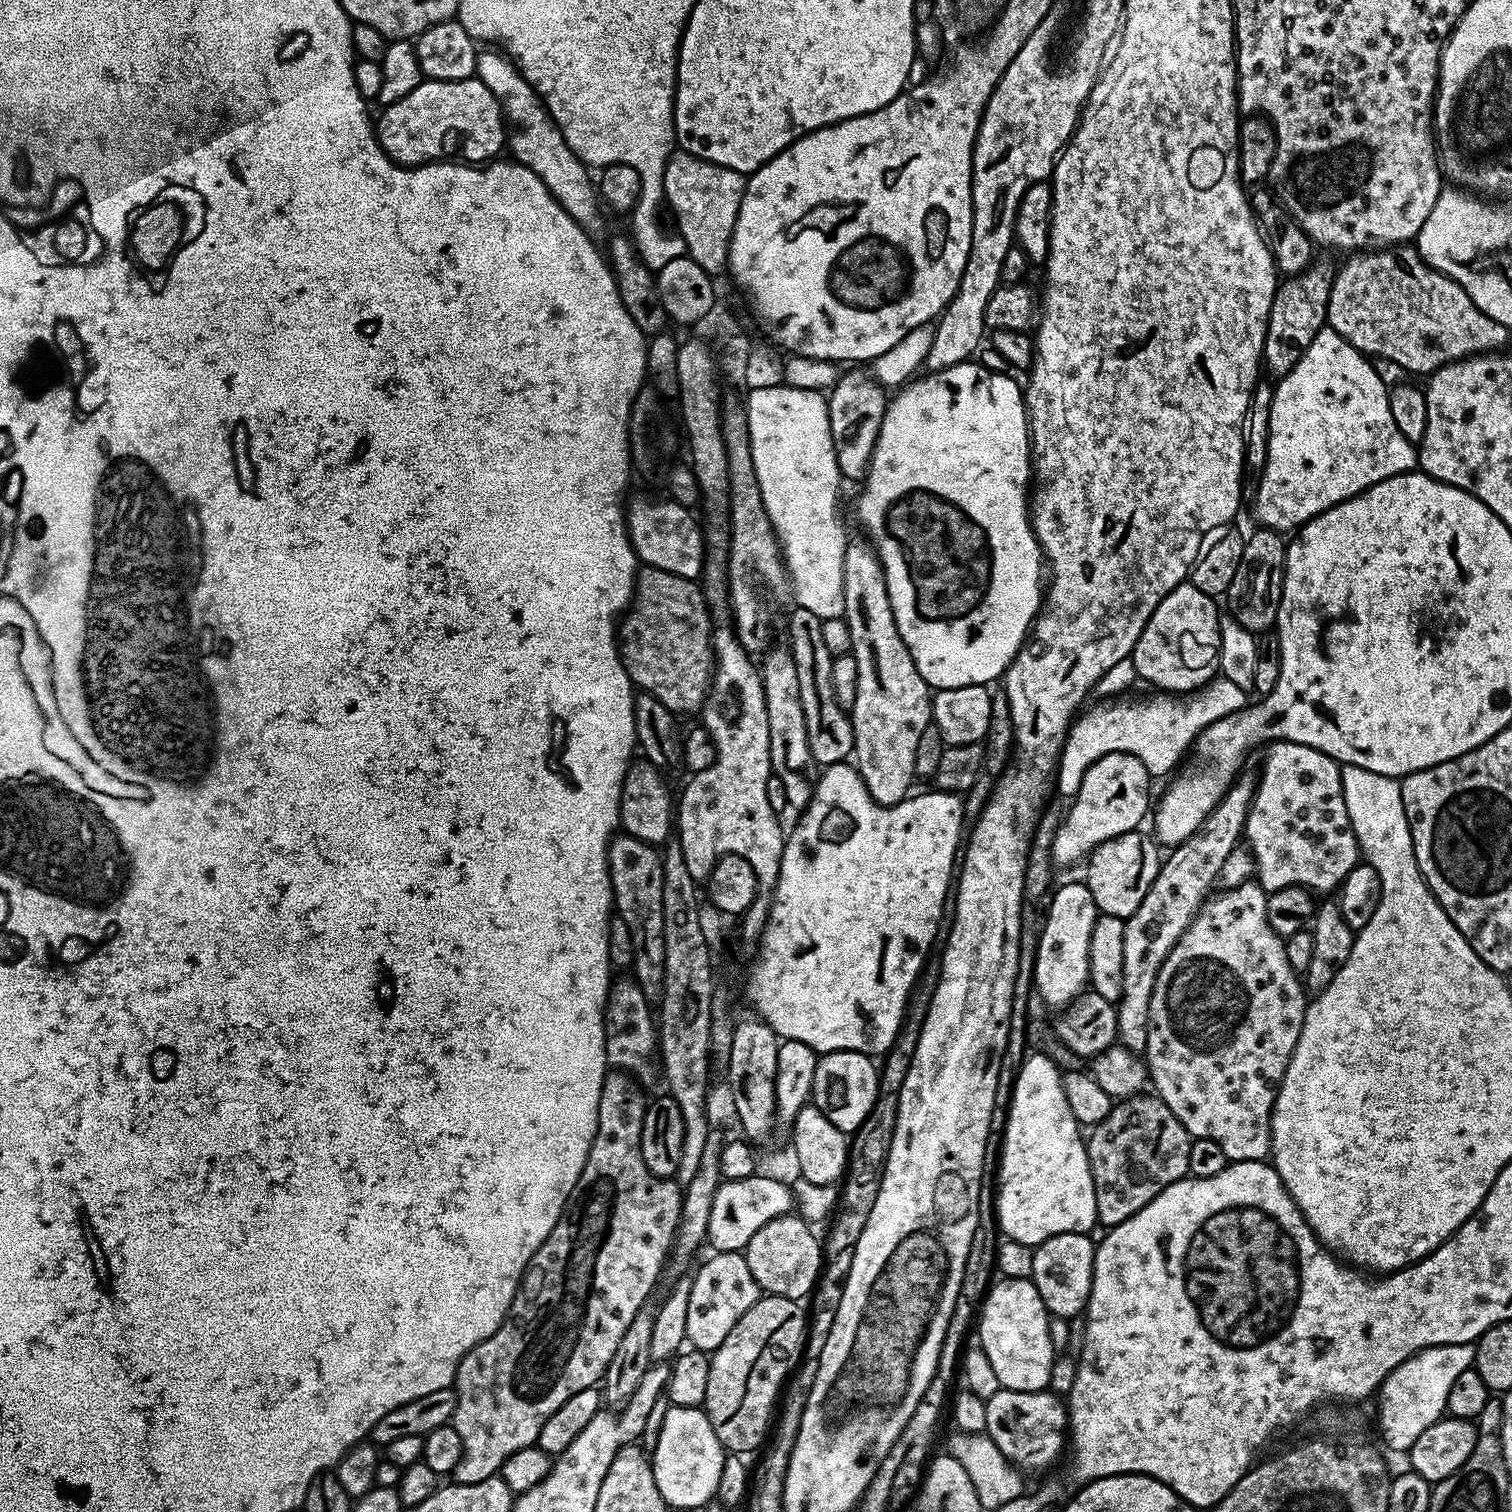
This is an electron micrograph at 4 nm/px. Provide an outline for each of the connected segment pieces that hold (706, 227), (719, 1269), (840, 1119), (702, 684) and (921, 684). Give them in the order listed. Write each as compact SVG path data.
M681 148L673 151L668 160L664 193L667 203L670 202L677 212L677 231L687 243L689 256L711 274L718 274L727 265L729 245L746 184L743 173L710 163Z
M716 1252L691 1279L690 1306L686 1310L686 1340L695 1351L711 1354L734 1330L738 1318L762 1295L743 1252Z
M826 1052L817 1059L810 1100L838 1130L854 1134L866 1122L880 1092L878 1068L872 1064L873 1057L864 1052Z
M645 567L636 583L634 607L622 624L628 677L637 689L658 698L673 714L703 709L714 681L714 620L698 585L696 580Z
M853 539L846 546L844 559L844 577L846 578L846 610L843 619L847 620L852 635L850 655L858 666L858 690L854 698L854 706L850 709L852 729L856 739L854 764L860 770L860 777L868 787L868 793L882 806L902 802L913 791L912 780L917 779L914 770L914 754L918 754L918 742L922 742L922 734L933 723L932 697L928 683L918 674L916 659L910 654L906 642L902 642L900 625L894 618L894 610L890 602L890 594L884 577L884 567L880 564L880 556L871 540Z

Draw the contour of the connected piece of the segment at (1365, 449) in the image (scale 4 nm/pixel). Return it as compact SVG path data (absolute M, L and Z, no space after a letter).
M1327 326L1321 328L1316 333L1314 342L1310 342L1310 346L1306 346L1306 354L1302 354L1302 358L1298 358L1294 370L1290 370L1286 375L1279 377L1277 384L1280 385L1275 385L1272 393L1272 405L1270 406L1268 453L1266 454L1263 469L1258 476L1260 485L1256 488L1257 525L1271 528L1281 534L1287 533L1287 528L1292 528L1291 530L1299 529L1300 525L1306 523L1307 520L1313 520L1318 514L1322 514L1358 494L1362 494L1370 486L1382 482L1386 478L1394 478L1403 472L1411 472L1417 467L1417 445L1411 444L1402 435L1402 430L1398 430L1398 425L1394 422L1394 414L1390 414L1389 385L1384 384L1382 378L1378 378L1375 363L1365 356L1363 352L1357 350L1353 344L1346 342L1346 338L1339 336L1333 328Z

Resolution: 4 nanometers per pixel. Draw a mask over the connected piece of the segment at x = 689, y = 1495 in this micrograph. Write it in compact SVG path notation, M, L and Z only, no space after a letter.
M670 1407L663 1419L658 1444L650 1452L654 1481L667 1507L700 1510L713 1503L722 1478L725 1455L726 1449L718 1434L714 1434L714 1426L703 1407Z

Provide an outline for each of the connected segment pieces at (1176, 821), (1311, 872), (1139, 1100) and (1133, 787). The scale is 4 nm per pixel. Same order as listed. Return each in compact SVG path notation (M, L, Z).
M1245 707L1243 712L1235 712L1233 716L1228 716L1224 720L1214 722L1202 730L1202 734L1196 740L1194 745L1194 756L1196 752L1196 761L1169 786L1164 792L1164 797L1160 800L1160 805L1155 805L1154 816L1156 812L1156 832L1154 836L1161 845L1170 844L1177 846L1186 842L1188 838L1203 826L1204 820L1210 815L1216 806L1223 799L1233 781L1236 780L1238 773L1245 767L1244 759L1255 750L1256 747L1267 745L1273 739L1275 719L1264 708Z
M1289 740L1269 743L1266 751L1264 769L1260 768L1258 772L1259 784L1243 833L1243 839L1248 840L1252 856L1256 859L1255 879L1269 894L1287 888L1306 888L1313 894L1335 893L1344 883L1346 874L1350 874L1350 870L1354 870L1354 866L1362 860L1358 838L1350 826L1350 814L1346 814L1341 765L1310 746Z
M1141 1094L1113 1103L1108 1117L1087 1137L1088 1161L1096 1183L1096 1218L1101 1225L1126 1222L1166 1186L1189 1175L1193 1137L1174 1118L1170 1106L1155 1094Z
M1106 754L1102 758L1098 758L1098 762L1094 762L1090 766L1090 770L1086 772L1084 777L1082 778L1082 786L1078 790L1078 794L1076 795L1075 799L1071 801L1072 809L1068 812L1068 817L1063 817L1062 823L1056 829L1056 837L1054 838L1054 842L1052 843L1052 862L1053 865L1059 866L1060 864L1064 868L1068 868L1071 864L1076 864L1085 859L1091 853L1093 848L1098 847L1099 844L1106 842L1112 838L1118 838L1122 834L1126 834L1127 832L1134 832L1137 831L1141 827L1140 823L1144 820L1144 815L1149 815L1150 812L1150 804L1148 808L1148 783L1150 783L1150 777L1148 771L1146 770L1146 766L1144 765L1137 756L1134 754Z

